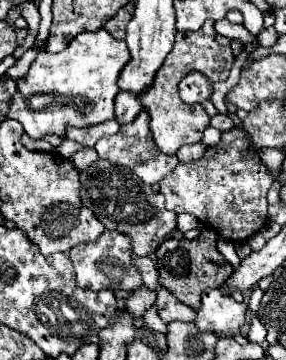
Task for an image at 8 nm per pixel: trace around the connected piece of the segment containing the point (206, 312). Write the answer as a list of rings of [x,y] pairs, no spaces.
[[[220,289],[202,291],[202,307],[196,311],[194,325],[198,331],[236,333],[246,315],[246,303],[236,303]]]

